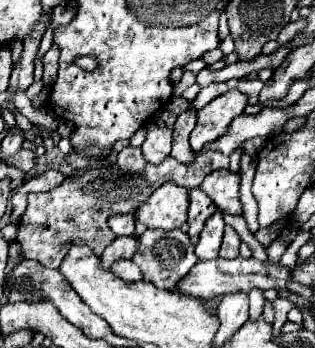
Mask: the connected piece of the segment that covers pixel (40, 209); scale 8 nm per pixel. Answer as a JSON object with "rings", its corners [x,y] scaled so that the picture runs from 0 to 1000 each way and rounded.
{"rings":[[[654,437],[629,448],[610,471],[571,471],[533,448],[514,471],[463,471],[451,500],[387,500],[368,477],[292,477],[241,506],[210,511],[184,540],[140,557],[89,557],[89,598],[57,644],[57,695],[70,707],[70,736],[121,747],[152,770],[190,764],[190,701],[279,701],[305,736],[368,684],[343,655],[337,632],[349,615],[375,609],[432,609],[457,575],[521,523],[546,517],[565,534],[616,540],[635,534],[648,506],[673,489],[724,483],[724,454],[698,437]]]}

